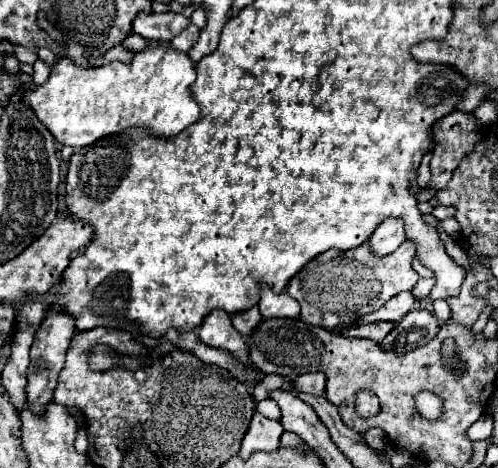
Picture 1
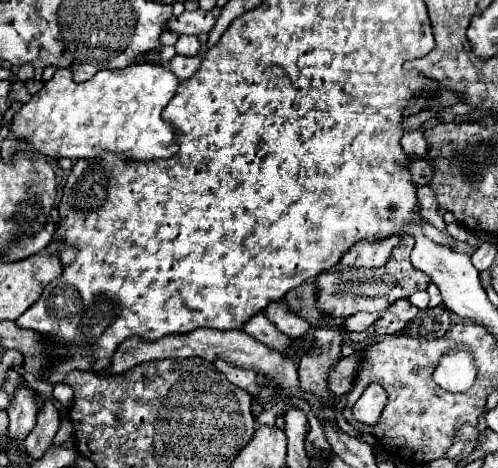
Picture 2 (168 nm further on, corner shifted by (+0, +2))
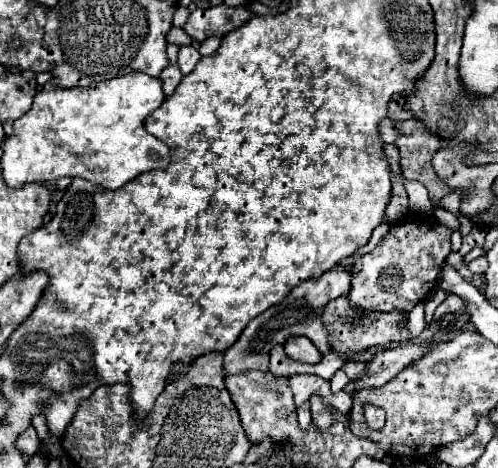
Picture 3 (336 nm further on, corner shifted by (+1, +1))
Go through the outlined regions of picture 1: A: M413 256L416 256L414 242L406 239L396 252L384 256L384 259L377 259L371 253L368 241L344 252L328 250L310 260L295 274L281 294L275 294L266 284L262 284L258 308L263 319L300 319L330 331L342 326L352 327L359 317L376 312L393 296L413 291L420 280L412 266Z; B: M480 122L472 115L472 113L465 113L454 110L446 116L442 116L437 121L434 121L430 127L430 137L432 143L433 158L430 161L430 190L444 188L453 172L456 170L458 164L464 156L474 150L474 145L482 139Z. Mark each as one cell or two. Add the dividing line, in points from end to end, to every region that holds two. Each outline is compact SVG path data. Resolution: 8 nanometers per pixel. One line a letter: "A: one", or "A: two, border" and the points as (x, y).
A: two, border (286, 290), (299, 305), (300, 318)
B: one

